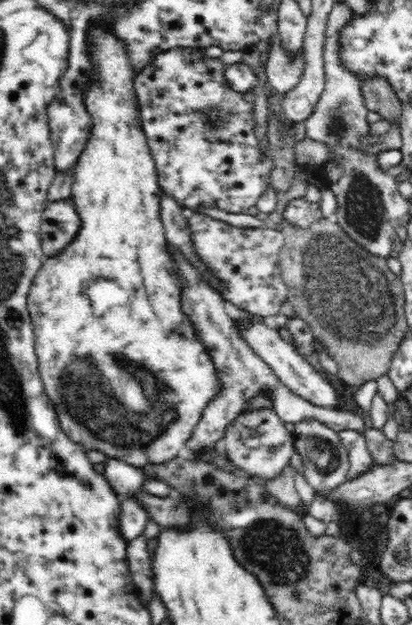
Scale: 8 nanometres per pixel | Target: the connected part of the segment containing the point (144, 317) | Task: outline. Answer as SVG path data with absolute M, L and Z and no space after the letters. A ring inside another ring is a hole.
M91 25L86 33L94 72L84 88L84 103L92 117L92 128L86 148L72 168L70 196L80 215L80 228L74 240L60 254L47 258L37 271L29 290L27 309L34 329L40 376L56 408L62 431L87 450L103 452L109 458L142 469L148 464L164 464L183 453L204 408L219 396L223 385L212 355L194 333L192 321L180 306L184 283L168 253L160 220L161 188L146 135L139 127L140 109L135 108L133 84L138 72L131 66L123 40L114 38L111 30ZM120 356L136 364L124 364L136 380L124 368L116 366L120 364Z

